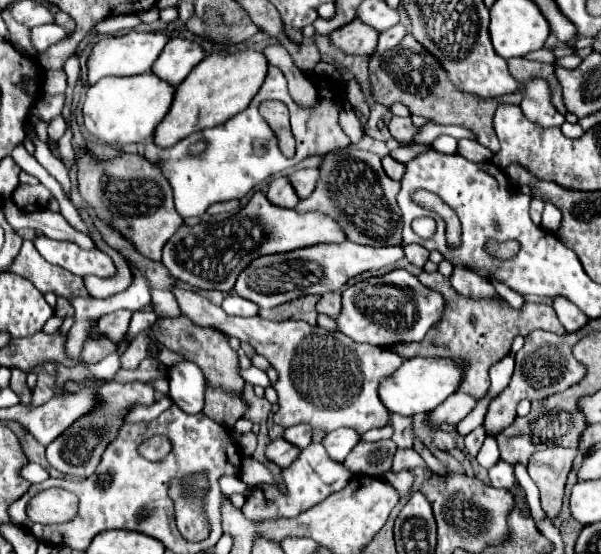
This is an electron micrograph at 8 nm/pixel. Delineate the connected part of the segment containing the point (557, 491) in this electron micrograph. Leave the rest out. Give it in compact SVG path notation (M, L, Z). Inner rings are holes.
M556 446L534 452L528 460L528 474L540 488L542 510L546 512L548 518L556 518L562 508L564 484L568 472L572 470L574 456L576 450Z

